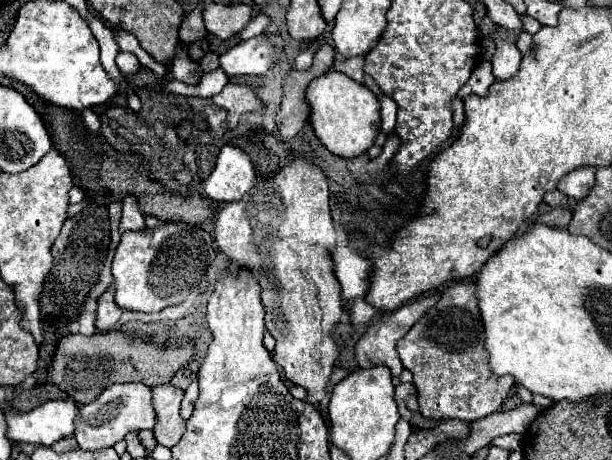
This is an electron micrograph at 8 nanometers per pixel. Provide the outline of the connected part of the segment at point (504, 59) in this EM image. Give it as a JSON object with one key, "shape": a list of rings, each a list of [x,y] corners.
{"shape":[[[495,29],[491,33],[491,39],[497,45],[497,51],[495,51],[493,59],[491,59],[493,75],[495,75],[497,81],[511,79],[519,71],[521,53],[519,53],[519,49],[517,49],[517,45],[513,41],[501,41],[501,29]]]}

